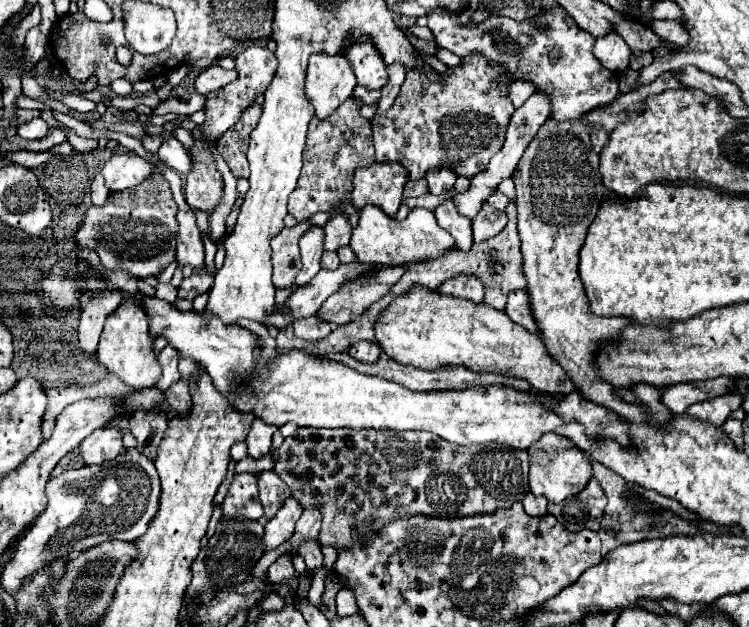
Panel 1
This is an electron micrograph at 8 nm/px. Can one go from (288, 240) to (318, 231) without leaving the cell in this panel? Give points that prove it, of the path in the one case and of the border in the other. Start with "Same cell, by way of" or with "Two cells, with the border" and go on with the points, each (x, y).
Two cells, with the border (294, 288), (296, 276), (301, 270), (299, 239), (310, 225)

